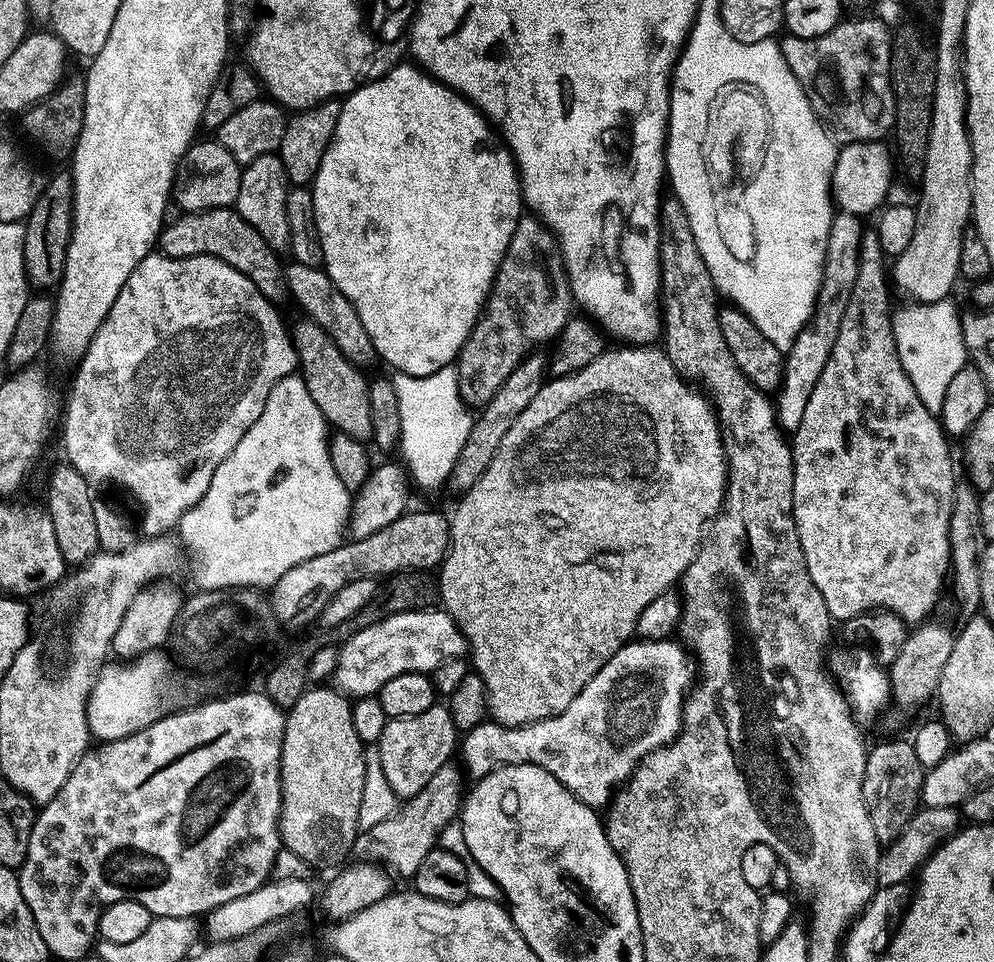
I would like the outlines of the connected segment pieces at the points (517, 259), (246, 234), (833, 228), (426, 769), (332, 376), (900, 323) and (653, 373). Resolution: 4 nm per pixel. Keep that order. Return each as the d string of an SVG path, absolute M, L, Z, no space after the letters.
M521 215L496 271L488 299L484 301L484 311L454 364L465 404L488 404L490 398L498 394L498 386L510 378L514 366L533 350L544 346L540 344L555 341L573 315L572 288L568 285L568 273L564 270L556 237L539 216Z
M233 207L181 213L181 216L176 220L169 221L161 229L158 237L158 248L159 251L170 258L190 258L191 256L222 258L222 262L226 262L226 266L234 266L234 270L246 274L246 278L250 278L250 282L254 282L254 286L258 286L260 293L267 300L271 300L273 304L280 306L283 305L283 300L287 301L289 299L288 287L284 281L284 264L281 257L268 245L266 238L259 234L250 222L246 222Z
M837 211L830 222L822 282L819 286L819 294L816 296L816 308L807 326L795 336L794 342L785 351L783 381L774 398L776 420L781 431L785 433L794 434L801 425L803 411L806 410L806 404L810 400L814 386L817 385L817 380L821 377L826 362L829 361L834 342L837 341L842 314L845 313L846 303L849 301L850 292L857 278L861 242L865 229L865 221L849 212Z
M443 703L431 704L422 714L393 716L386 722L376 744L381 755L382 773L397 798L417 796L458 746L458 729Z
M300 318L296 325L291 325L290 335L296 347L298 375L306 382L306 390L310 390L310 398L322 410L324 419L337 432L363 442L371 441L369 381L360 373L363 371L345 358L330 334L313 320Z
M947 298L929 304L905 303L905 308L897 307L892 318L892 329L896 339L896 353L902 362L902 370L914 382L918 398L924 405L938 414L946 398L946 389L954 379L954 374L969 363L968 351L962 338L961 313L956 312L955 299Z
M616 347L620 348L614 349L613 352L612 349L606 350L598 358L594 358L594 362L590 362L590 366L582 366L582 370L578 370L574 374L557 376L545 382L542 390L538 390L534 402L530 402L530 406L526 406L526 410L522 410L522 414L518 414L518 422L514 422L514 426L510 426L510 430L506 430L506 438L502 438L502 446L498 446L490 466L486 466L486 474L482 474L482 478L478 478L478 482L474 482L474 486L470 486L470 490L457 499L460 501L457 502L456 509L450 512L448 552L438 569L438 575L440 575L440 580L438 576L438 600L441 600L439 603L442 605L443 611L449 612L453 622L464 632L464 637L468 643L471 667L480 675L486 686L488 716L498 724L509 726L533 724L539 720L557 716L562 710L566 710L566 706L570 706L570 702L574 702L576 695L584 689L586 682L590 682L590 678L594 678L594 674L598 674L598 670L602 670L605 662L621 646L633 639L638 614L642 614L642 610L646 610L646 606L650 606L650 602L654 602L654 598L669 591L684 575L690 562L696 557L696 551L700 549L701 543L705 539L706 529L720 515L720 509L724 506L724 490L728 486L728 457L724 455L724 437L720 431L720 422L716 415L716 409L712 407L711 399L703 391L700 393L692 389L695 387L681 376L680 371L674 366L674 362L670 360L663 347Z

